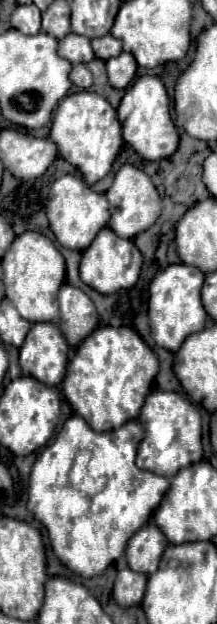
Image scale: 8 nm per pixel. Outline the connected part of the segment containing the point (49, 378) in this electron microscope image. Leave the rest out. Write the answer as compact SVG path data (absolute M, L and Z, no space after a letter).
M33 324L23 346L19 364L25 376L33 376L47 386L61 384L67 368L69 346L55 324Z

